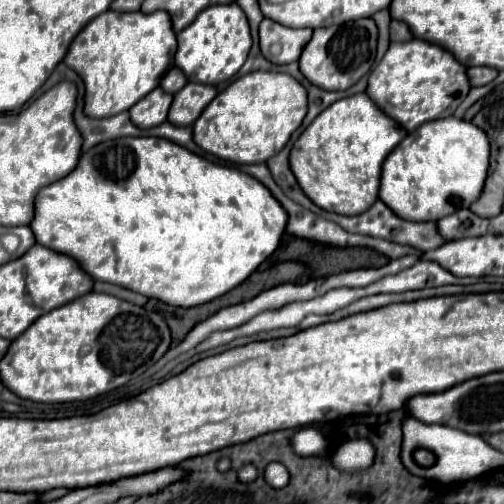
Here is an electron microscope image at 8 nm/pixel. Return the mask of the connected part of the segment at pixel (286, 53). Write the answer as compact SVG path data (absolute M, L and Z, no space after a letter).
M265 18L259 26L259 48L269 62L289 64L299 60L311 34L313 30L309 28L287 28Z

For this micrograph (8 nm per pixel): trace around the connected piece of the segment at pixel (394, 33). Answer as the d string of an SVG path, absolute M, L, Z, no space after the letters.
M391 20L391 26L389 26L389 38L391 42L409 42L413 36L407 28L405 22L399 22L399 20Z

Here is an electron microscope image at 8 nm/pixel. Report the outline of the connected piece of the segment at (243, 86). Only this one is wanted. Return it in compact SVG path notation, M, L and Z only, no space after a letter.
M251 72L231 82L193 124L193 140L205 152L231 164L261 164L275 156L307 114L305 88L281 72Z

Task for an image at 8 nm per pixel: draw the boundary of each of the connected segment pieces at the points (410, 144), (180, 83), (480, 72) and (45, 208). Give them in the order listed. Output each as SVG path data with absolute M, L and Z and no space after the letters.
M455 116L425 122L417 130L407 134L405 140L385 160L379 198L385 202L385 206L393 210L393 214L399 214L399 218L405 218L409 222L411 220L437 222L457 212L459 208L469 208L479 198L487 178L487 168L489 168L489 140L477 126Z
M171 66L171 68L167 70L167 74L163 76L163 80L161 80L161 88L163 88L167 94L179 92L185 84L187 84L187 78L185 78L185 74L183 74L177 66Z
M473 66L473 68L467 68L467 78L469 78L469 84L471 86L485 86L495 76L497 76L497 70L495 68L489 68L489 66Z
M125 136L81 152L73 172L39 190L29 228L37 244L67 254L93 280L119 284L171 306L191 308L239 286L275 252L285 224L283 206L249 174L215 164L165 138Z

